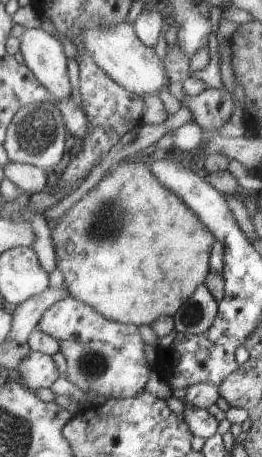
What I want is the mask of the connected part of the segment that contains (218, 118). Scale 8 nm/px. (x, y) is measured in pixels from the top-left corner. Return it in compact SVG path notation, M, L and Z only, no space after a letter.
M226 86L206 88L200 95L182 97L201 129L214 131L224 125L234 113L235 96Z

